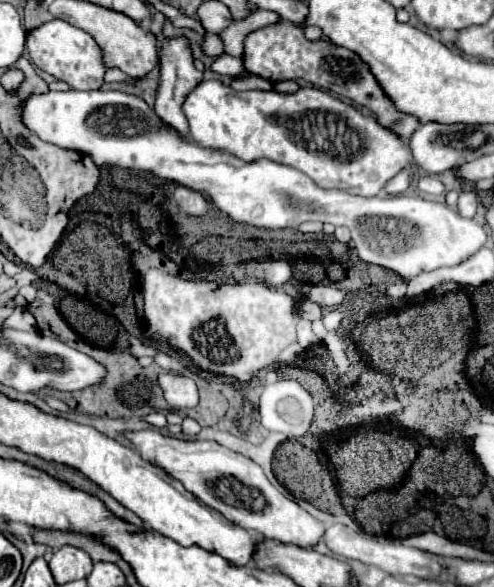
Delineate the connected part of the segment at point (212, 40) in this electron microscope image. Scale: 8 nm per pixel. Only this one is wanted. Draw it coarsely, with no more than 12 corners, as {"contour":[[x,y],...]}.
{"contour":[[204,33],[200,49],[208,57],[224,55],[222,39]]}

